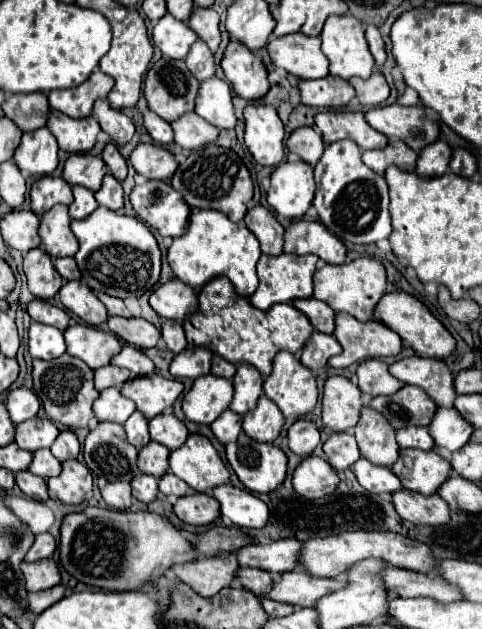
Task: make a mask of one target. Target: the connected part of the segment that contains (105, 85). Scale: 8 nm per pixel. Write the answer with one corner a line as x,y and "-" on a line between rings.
94,71
82,85
72,87
72,89
60,89
60,91
50,91
48,101
52,109
58,109
66,113
68,117
82,119
92,113
92,105
96,99
102,99
110,93
114,87
114,81
110,75
104,75
102,71

